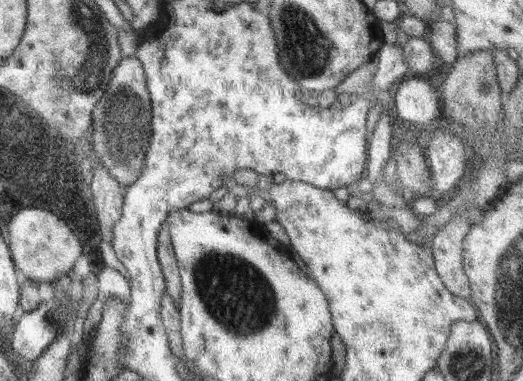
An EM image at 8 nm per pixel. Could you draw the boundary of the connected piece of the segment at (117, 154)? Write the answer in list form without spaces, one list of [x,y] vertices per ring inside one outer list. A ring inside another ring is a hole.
[[[135,55],[123,56],[114,67],[113,74],[106,92],[92,110],[91,140],[102,164],[111,169],[120,184],[128,187],[136,182],[145,166],[144,152],[151,135],[152,102],[145,70]]]

